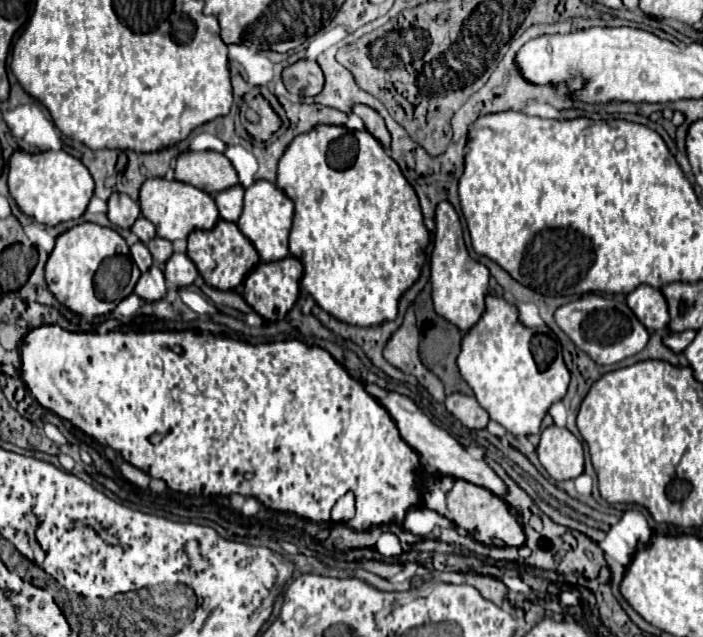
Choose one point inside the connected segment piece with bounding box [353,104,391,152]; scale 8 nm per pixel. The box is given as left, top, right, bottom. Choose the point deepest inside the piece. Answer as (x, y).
(374, 123)

